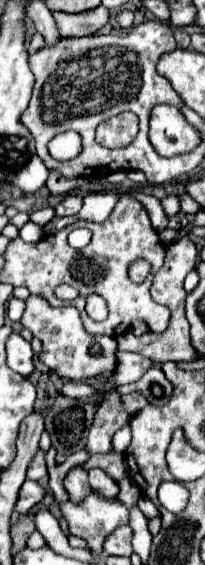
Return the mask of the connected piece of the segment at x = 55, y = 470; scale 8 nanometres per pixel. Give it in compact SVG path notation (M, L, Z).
M51 459L51 461L47 461L47 467L49 467L49 487L55 495L55 501L57 503L69 501L69 495L63 487L63 477L67 475L67 465L57 465L55 459Z

